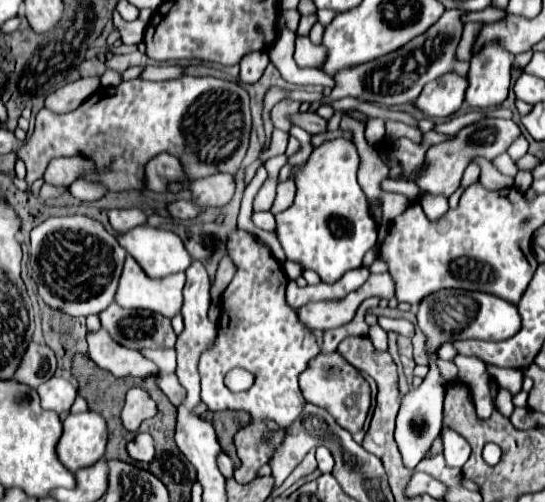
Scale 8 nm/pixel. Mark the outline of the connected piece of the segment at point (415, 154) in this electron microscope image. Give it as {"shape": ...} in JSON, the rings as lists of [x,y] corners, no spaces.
{"shape":[[[436,131],[424,133],[424,143],[420,143],[420,145],[412,143],[406,137],[400,137],[394,145],[394,155],[396,155],[396,159],[402,161],[406,175],[410,175],[414,169],[418,169],[424,163],[424,155],[432,147],[432,143],[442,143],[448,139],[454,139],[454,135],[442,135]]]}

